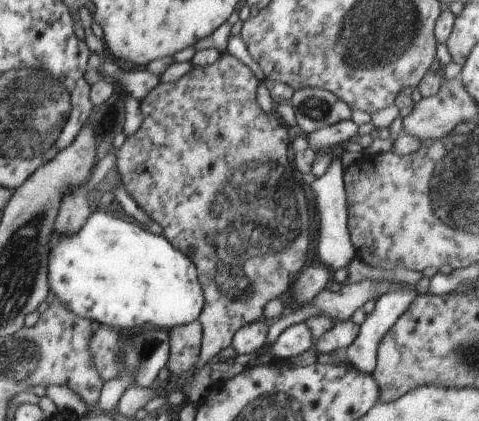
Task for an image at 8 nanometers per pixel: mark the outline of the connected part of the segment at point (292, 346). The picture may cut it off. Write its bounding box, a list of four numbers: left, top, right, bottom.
[271,322,315,359]

